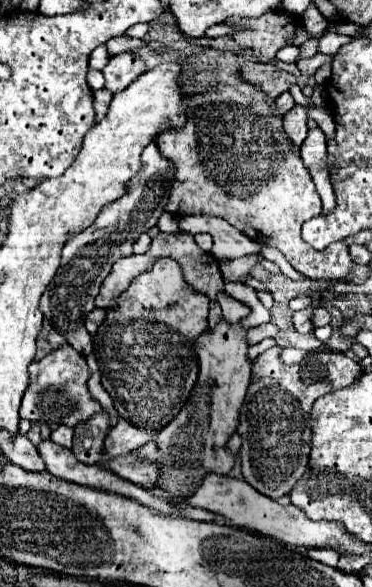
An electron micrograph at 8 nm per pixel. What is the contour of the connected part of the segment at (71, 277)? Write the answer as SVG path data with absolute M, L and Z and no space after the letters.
M151 142L141 154L139 174L135 174L135 178L127 182L123 198L103 206L103 212L99 212L95 222L81 234L67 240L67 244L63 246L61 266L51 284L47 286L45 294L41 296L41 312L45 314L49 324L83 356L89 356L93 352L91 336L85 330L85 318L95 308L95 296L99 294L103 280L119 258L133 254L131 246L137 236L155 226L167 204L173 178L175 170L171 162L163 158L157 150L157 144Z

